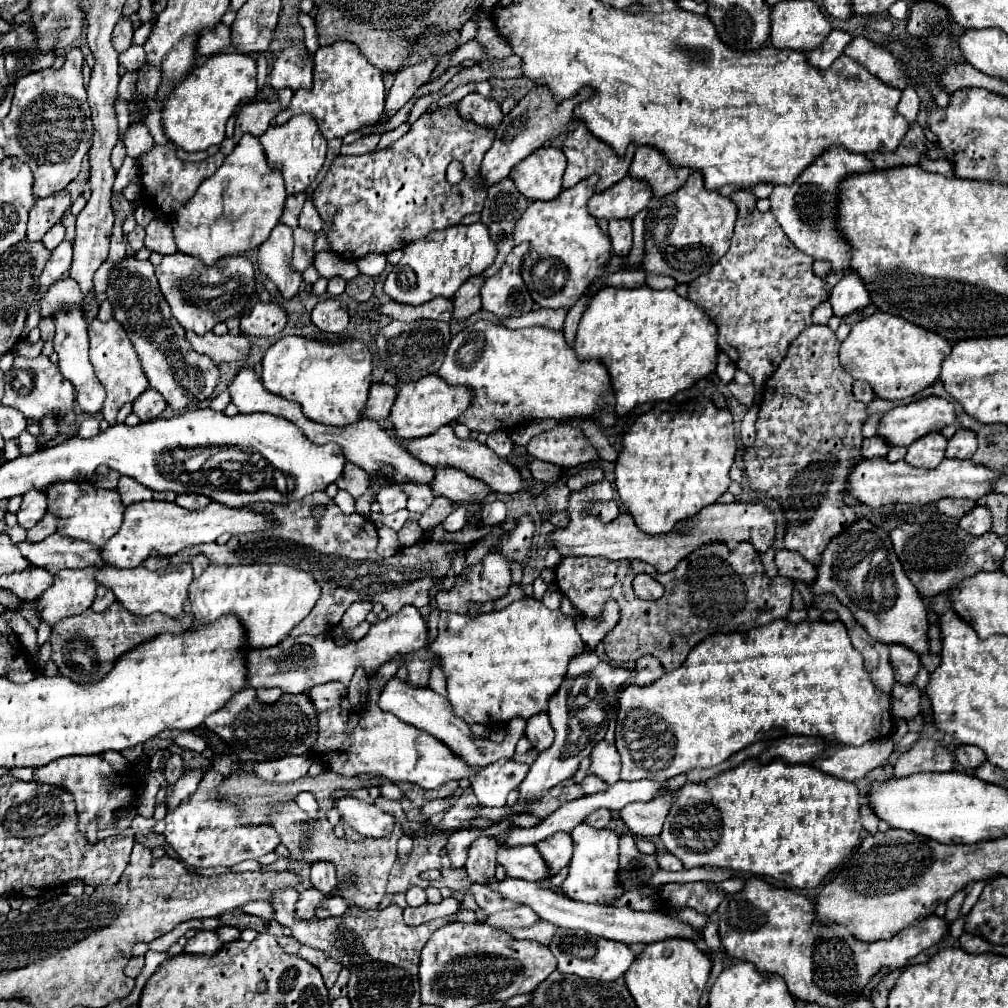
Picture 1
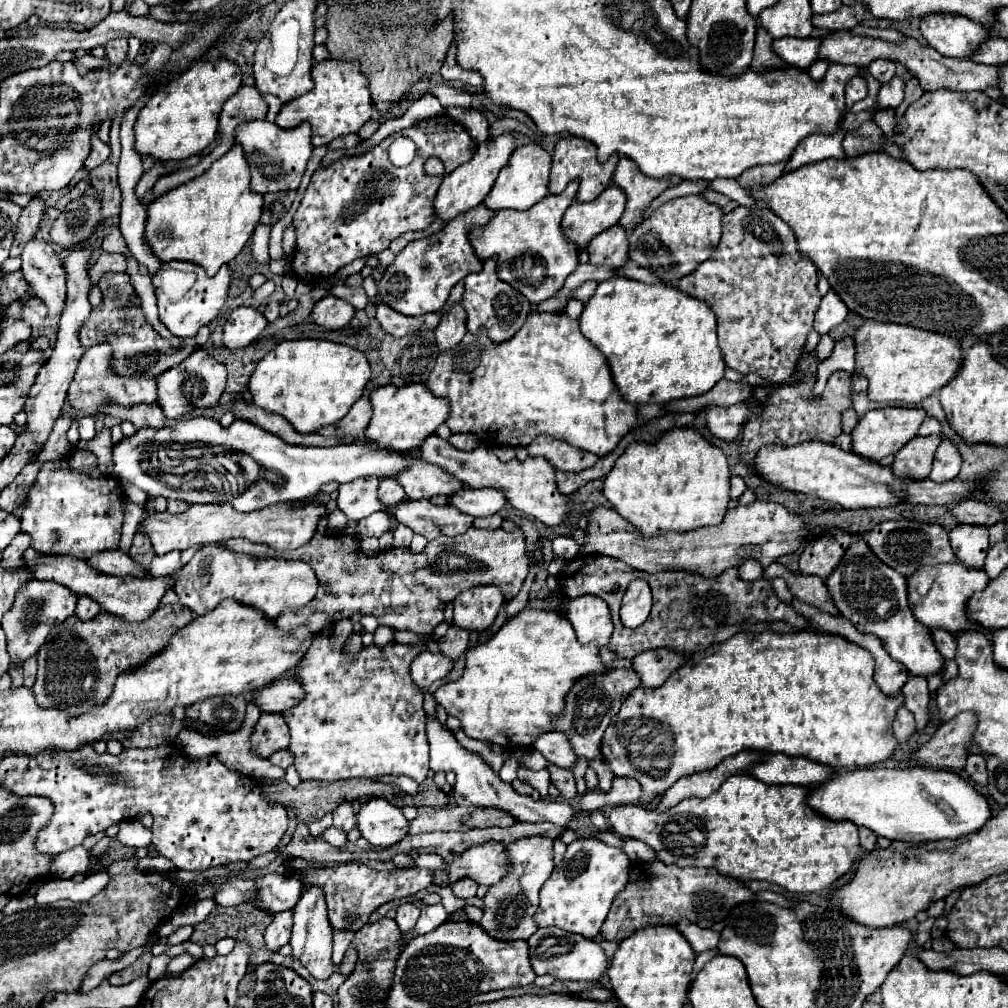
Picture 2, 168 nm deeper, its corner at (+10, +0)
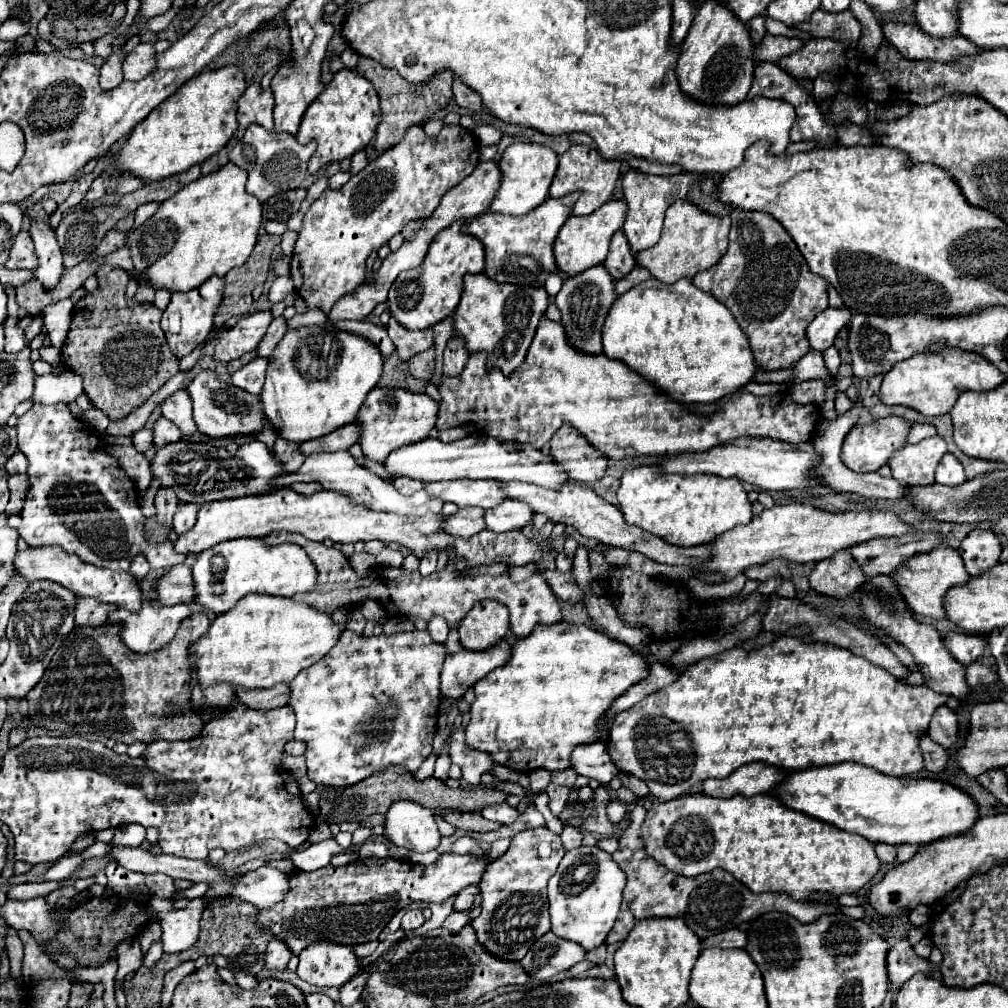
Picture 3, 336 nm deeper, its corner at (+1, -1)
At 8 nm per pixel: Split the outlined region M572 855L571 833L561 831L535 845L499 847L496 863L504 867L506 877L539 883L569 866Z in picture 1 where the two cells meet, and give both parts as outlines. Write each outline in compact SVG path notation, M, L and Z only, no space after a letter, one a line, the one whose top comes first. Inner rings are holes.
M557 832L535 845L538 848L538 853L546 859L546 865L550 868L551 875L555 875L565 866L569 866L573 855L571 833Z
M536 845L499 847L496 863L504 867L506 877L521 878L522 881L539 883L552 876Z

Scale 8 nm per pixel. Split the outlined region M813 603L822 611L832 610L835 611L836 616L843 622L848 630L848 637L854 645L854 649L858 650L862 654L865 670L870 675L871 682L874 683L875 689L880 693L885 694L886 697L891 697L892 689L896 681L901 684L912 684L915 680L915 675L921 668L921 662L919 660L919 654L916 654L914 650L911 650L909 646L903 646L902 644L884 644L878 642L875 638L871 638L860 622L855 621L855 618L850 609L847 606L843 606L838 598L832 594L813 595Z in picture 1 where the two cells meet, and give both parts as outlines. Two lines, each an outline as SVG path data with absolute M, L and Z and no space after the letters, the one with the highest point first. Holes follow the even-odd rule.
M832 594L813 595L813 603L822 611L835 611L836 616L843 622L848 630L848 637L854 645L854 649L862 654L865 670L870 675L875 689L886 697L891 697L892 689L896 683L892 665L889 659L889 644L878 642L871 638L860 622L855 618L847 606L843 606L838 598Z
M895 643L889 645L889 659L895 679L901 684L912 684L921 668L919 654L909 646Z

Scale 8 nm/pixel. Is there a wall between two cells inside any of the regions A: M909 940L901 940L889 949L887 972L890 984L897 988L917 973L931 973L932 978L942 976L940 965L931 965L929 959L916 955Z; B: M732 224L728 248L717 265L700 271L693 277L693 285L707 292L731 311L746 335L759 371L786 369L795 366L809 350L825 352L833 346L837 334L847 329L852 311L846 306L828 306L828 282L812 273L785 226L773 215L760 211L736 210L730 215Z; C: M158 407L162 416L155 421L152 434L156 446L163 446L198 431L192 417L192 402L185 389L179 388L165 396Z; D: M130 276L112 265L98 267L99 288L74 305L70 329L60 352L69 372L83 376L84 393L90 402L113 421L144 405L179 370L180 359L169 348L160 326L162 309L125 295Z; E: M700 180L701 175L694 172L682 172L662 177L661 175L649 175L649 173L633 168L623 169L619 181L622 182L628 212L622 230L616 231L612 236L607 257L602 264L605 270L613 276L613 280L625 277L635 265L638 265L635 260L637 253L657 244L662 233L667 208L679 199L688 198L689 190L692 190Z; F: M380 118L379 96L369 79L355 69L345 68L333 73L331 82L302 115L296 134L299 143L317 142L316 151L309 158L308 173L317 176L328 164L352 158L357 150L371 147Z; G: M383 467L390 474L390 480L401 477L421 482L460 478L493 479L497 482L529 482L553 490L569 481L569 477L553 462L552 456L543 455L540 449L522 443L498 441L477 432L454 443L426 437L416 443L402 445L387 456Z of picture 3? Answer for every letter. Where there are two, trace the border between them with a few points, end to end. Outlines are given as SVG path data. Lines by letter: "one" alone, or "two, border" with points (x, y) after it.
A: one
B: two, border (827, 305), (806, 327), (806, 337), (810, 349)
C: two, border (162, 416), (168, 418), (184, 436)
D: one
E: two, border (622, 229), (628, 243), (634, 256)
F: one
G: one

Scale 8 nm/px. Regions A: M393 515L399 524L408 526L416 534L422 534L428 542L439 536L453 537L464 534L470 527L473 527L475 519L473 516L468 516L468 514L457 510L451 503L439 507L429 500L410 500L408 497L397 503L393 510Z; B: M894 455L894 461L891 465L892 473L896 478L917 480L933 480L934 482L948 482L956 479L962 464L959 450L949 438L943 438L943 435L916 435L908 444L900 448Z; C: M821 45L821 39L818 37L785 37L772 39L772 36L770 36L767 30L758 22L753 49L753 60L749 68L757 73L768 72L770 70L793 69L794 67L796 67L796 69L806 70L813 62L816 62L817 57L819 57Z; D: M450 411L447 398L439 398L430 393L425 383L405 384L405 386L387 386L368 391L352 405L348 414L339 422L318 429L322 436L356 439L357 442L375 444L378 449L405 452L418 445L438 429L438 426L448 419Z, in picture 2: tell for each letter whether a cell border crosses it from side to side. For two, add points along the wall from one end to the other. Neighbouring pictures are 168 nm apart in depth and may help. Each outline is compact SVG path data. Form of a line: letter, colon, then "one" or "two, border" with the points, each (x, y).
A: one
B: two, border (943, 438), (933, 453), (933, 460), (928, 474), (929, 478)
C: two, border (773, 39), (770, 45), (771, 49), (786, 63), (795, 66)
D: two, border (367, 393), (371, 416), (364, 430), (365, 441)

